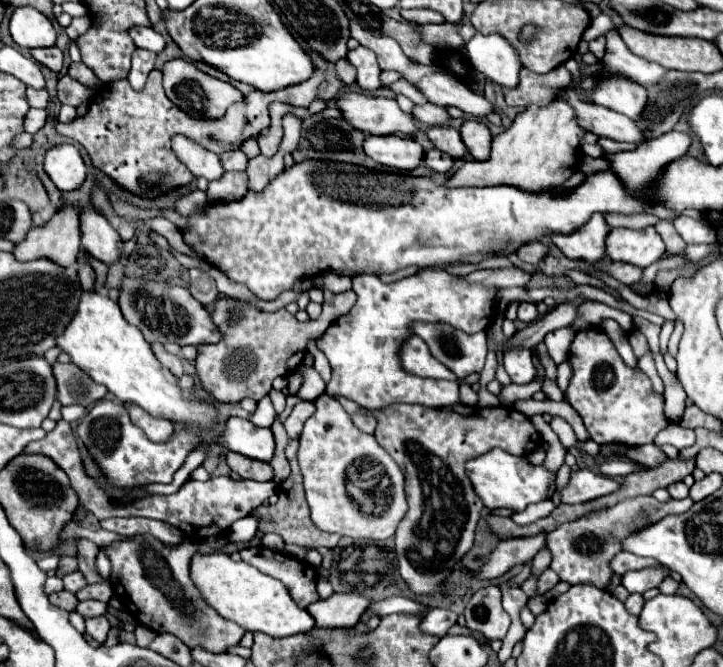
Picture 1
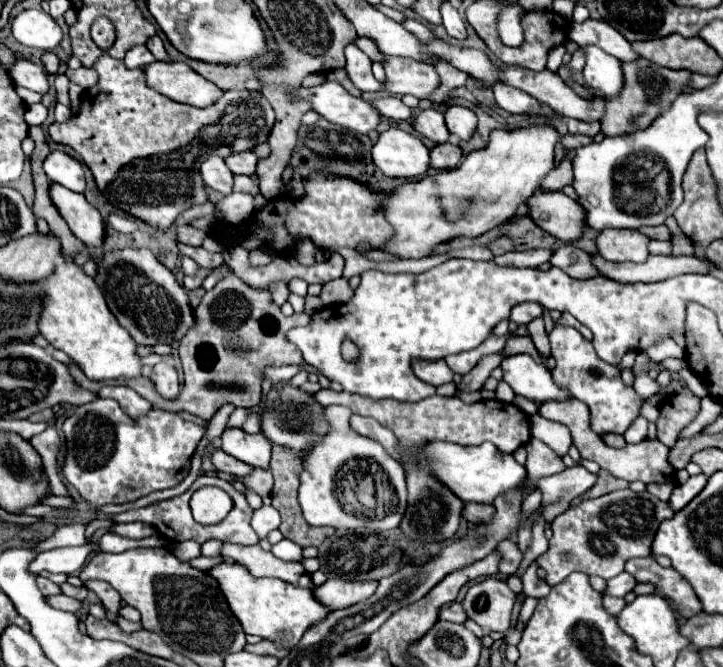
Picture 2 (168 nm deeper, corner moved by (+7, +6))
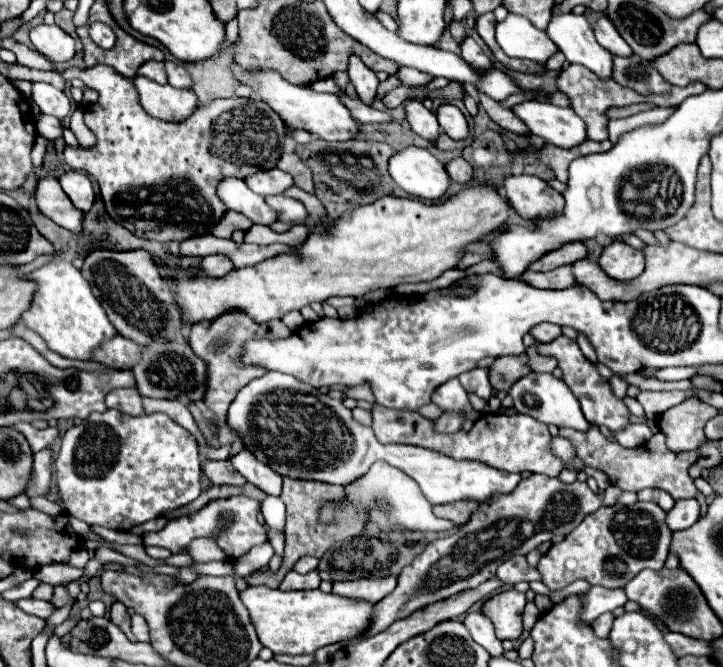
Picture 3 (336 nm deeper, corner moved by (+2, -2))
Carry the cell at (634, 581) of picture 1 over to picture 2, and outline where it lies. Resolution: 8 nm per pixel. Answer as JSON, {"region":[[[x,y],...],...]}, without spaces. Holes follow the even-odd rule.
{"region":[[[622,572],[620,576],[612,578],[606,582],[606,596],[614,596],[614,598],[624,598],[628,592],[632,592],[636,586],[636,580],[632,576],[628,576],[628,572]]]}

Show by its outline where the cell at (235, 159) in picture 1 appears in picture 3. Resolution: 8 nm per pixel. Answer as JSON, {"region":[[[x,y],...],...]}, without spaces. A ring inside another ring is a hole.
{"region":[[[273,168],[269,172],[257,172],[253,176],[245,178],[245,184],[259,196],[269,196],[269,194],[281,194],[285,188],[293,184],[291,174]]]}

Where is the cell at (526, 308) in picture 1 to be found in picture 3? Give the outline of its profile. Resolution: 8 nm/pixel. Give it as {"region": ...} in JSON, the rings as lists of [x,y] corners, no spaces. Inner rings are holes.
{"region":[[[537,324],[537,328],[531,328],[531,336],[539,342],[551,342],[557,336],[561,336],[561,326],[555,324]]]}

